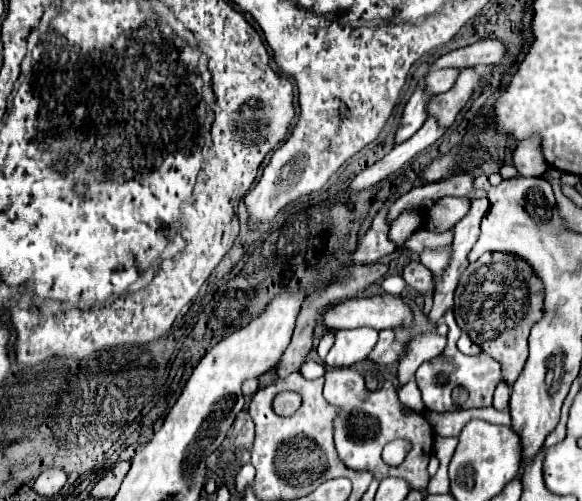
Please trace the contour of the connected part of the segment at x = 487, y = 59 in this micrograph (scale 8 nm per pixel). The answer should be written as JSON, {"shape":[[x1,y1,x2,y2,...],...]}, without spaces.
{"shape":[[486,38,476,44,470,44,470,46,464,46,464,48,458,48,440,56,432,64,432,68,464,70,464,68,476,68,476,66,494,66,502,60,504,52,506,52,506,46,500,40]]}

